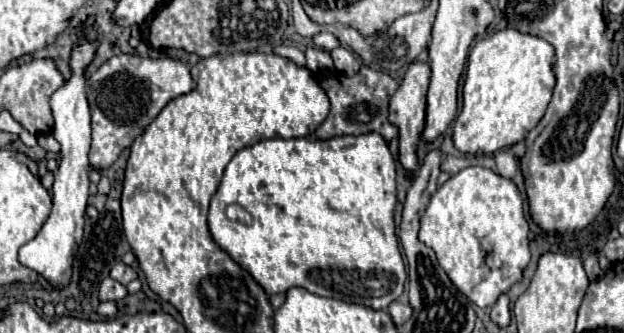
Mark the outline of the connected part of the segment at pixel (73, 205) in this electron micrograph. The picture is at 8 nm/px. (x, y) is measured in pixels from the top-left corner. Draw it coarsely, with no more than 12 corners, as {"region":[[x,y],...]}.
{"region":[[97,43],[73,45],[71,77],[49,99],[61,161],[53,211],[19,249],[21,265],[67,287],[89,199],[85,69]]}

